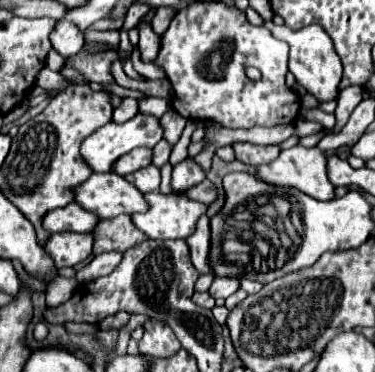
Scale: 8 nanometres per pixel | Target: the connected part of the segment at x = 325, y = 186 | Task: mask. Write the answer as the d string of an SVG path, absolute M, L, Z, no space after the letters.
M296 145L292 149L280 151L278 159L274 159L272 163L256 167L256 179L264 181L264 183L272 183L272 185L294 187L294 189L298 189L298 191L302 191L318 201L328 201L334 197L334 187L326 177L326 155L316 147L306 149L302 145Z

